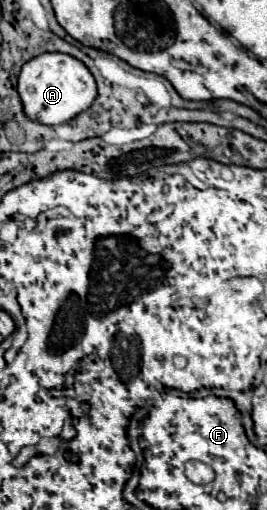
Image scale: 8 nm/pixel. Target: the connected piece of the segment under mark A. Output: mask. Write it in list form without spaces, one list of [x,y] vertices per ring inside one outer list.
[[[46,52],[22,66],[22,72],[18,76],[18,94],[26,118],[32,122],[46,126],[66,124],[90,108],[96,98],[96,80],[80,60],[62,52]]]

